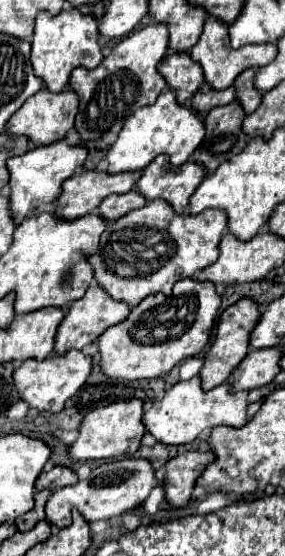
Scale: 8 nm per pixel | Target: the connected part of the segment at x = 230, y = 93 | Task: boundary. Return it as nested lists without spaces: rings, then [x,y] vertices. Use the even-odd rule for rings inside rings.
[[[202,84],[200,90],[194,94],[192,98],[192,106],[194,110],[198,110],[200,114],[210,112],[214,106],[222,106],[222,104],[230,104],[234,100],[234,86],[226,88],[226,90],[218,90],[214,92],[214,88],[210,88],[210,84]]]

